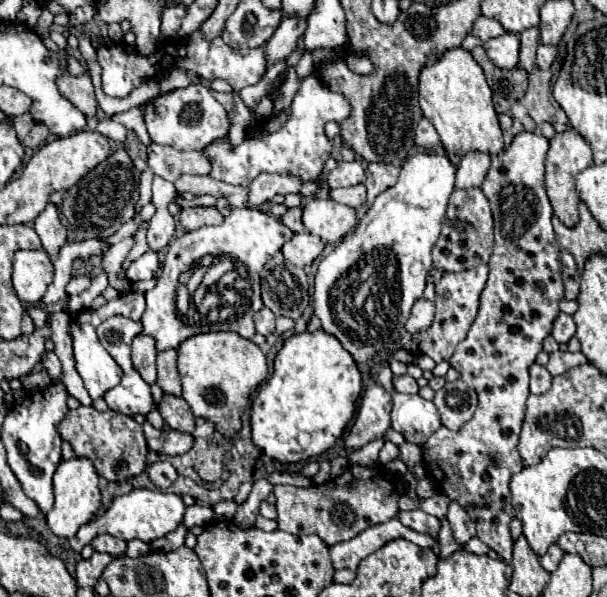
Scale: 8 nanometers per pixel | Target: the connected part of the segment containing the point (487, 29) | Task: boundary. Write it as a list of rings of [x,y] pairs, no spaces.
[[[480,16],[480,18],[474,22],[470,34],[472,34],[472,36],[478,36],[482,42],[488,42],[490,38],[502,36],[502,34],[504,34],[504,28],[502,28],[496,20],[490,20],[490,18]]]

